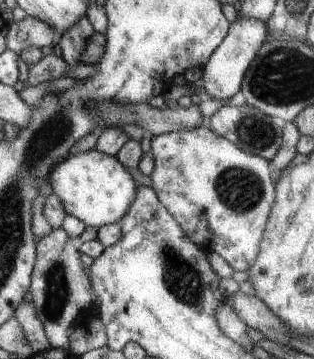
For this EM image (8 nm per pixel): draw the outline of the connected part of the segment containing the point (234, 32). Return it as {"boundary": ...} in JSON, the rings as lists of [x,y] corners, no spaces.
{"boundary":[[[237,17],[229,29],[224,43],[220,45],[213,53],[209,63],[202,69],[202,78],[199,84],[204,87],[207,95],[214,99],[230,99],[240,94],[241,85],[244,81],[246,71],[250,69],[252,61],[258,55],[266,39],[268,39],[268,26],[266,22],[260,19],[250,19],[250,17]]]}

